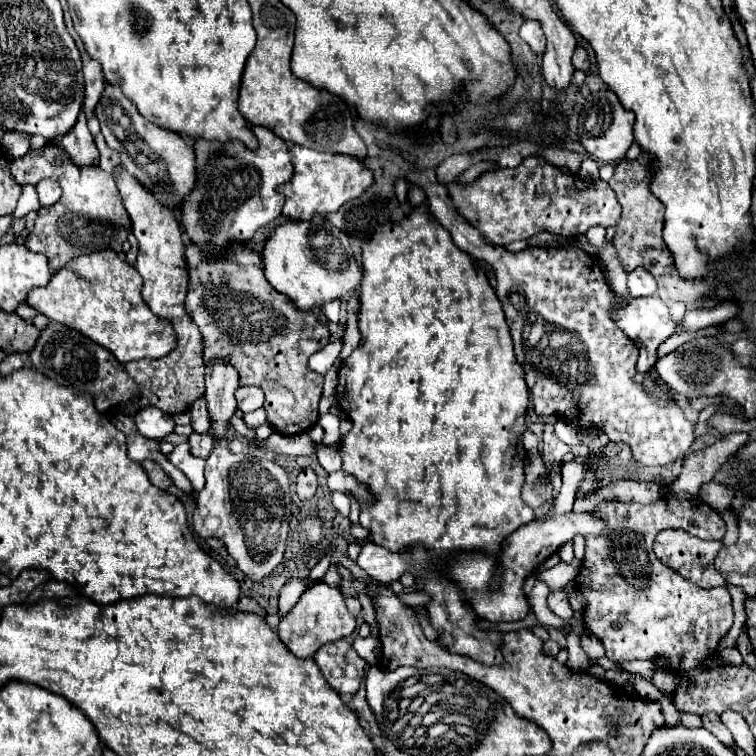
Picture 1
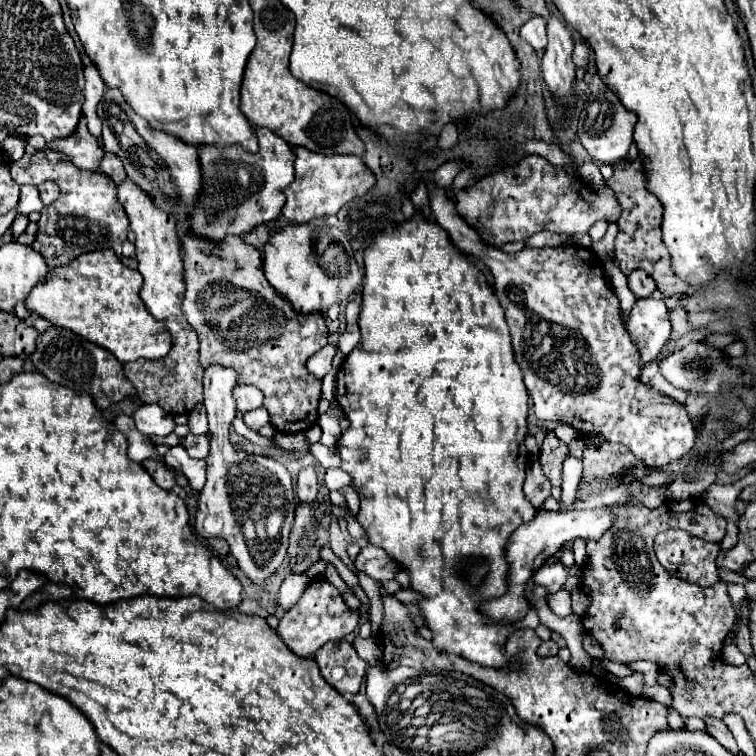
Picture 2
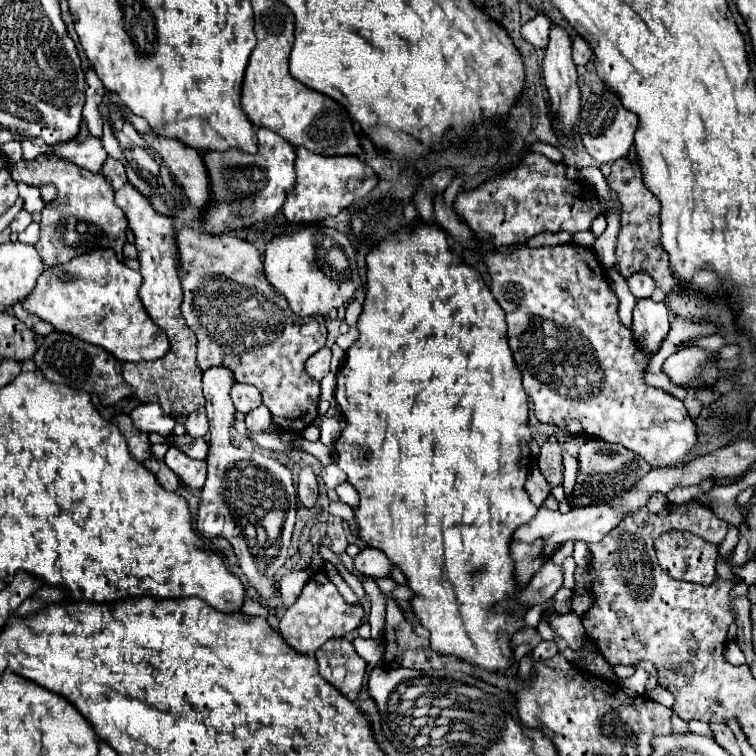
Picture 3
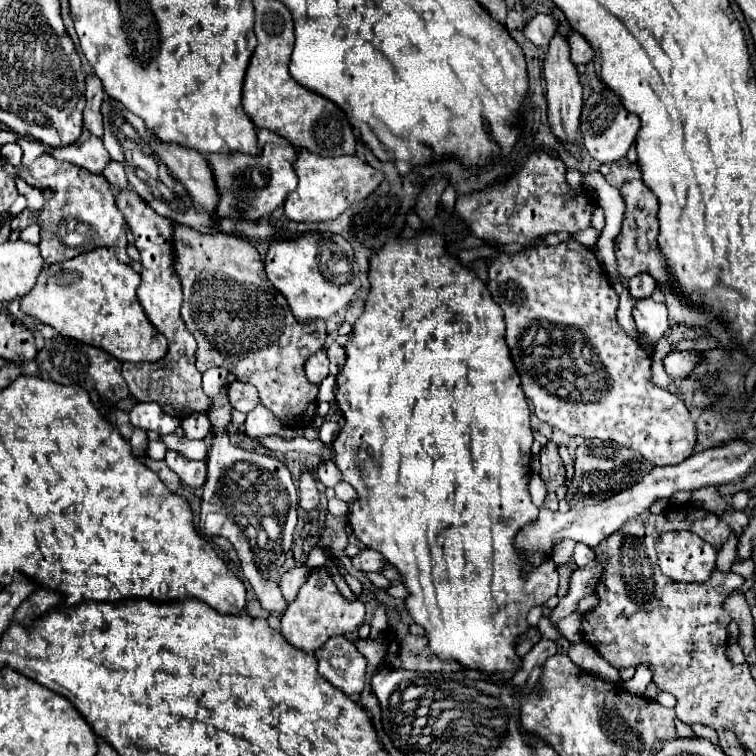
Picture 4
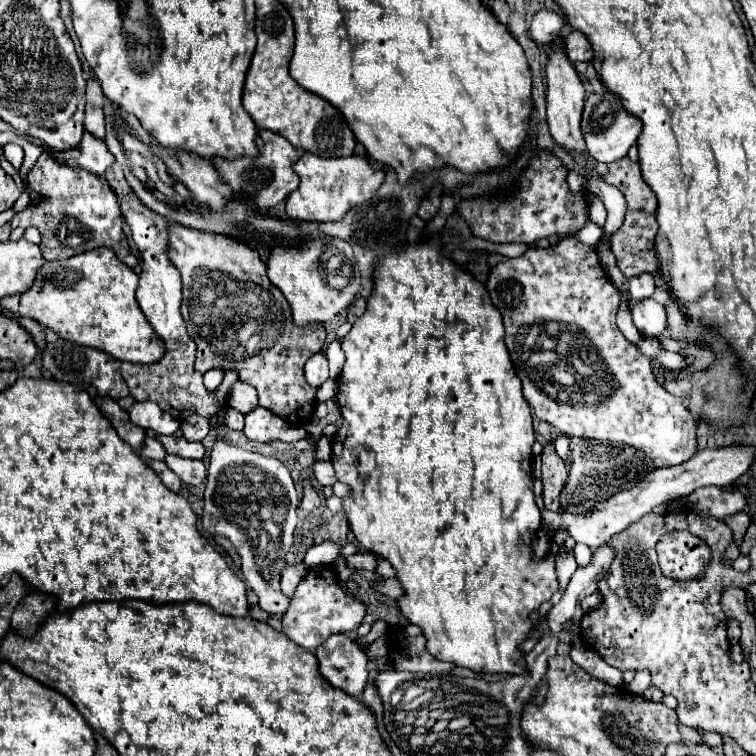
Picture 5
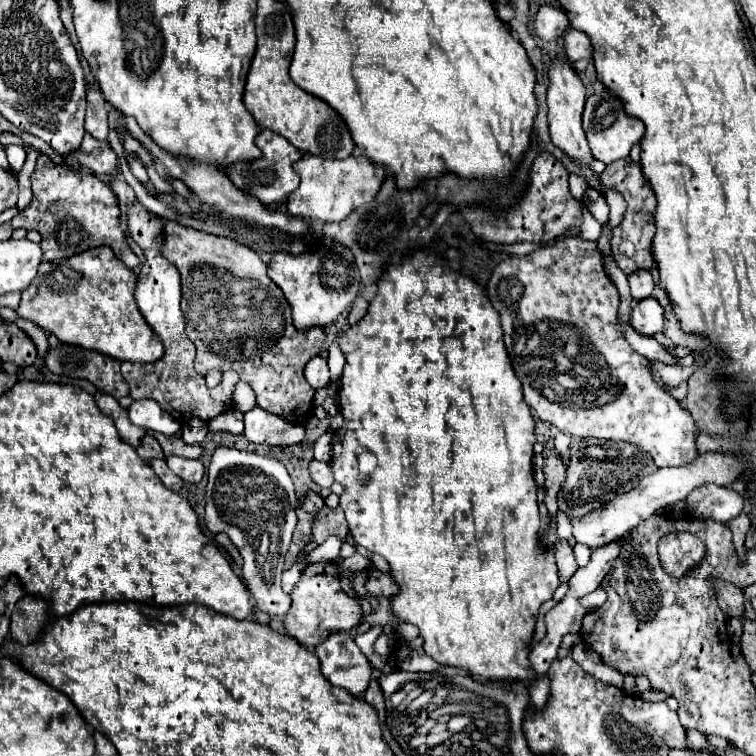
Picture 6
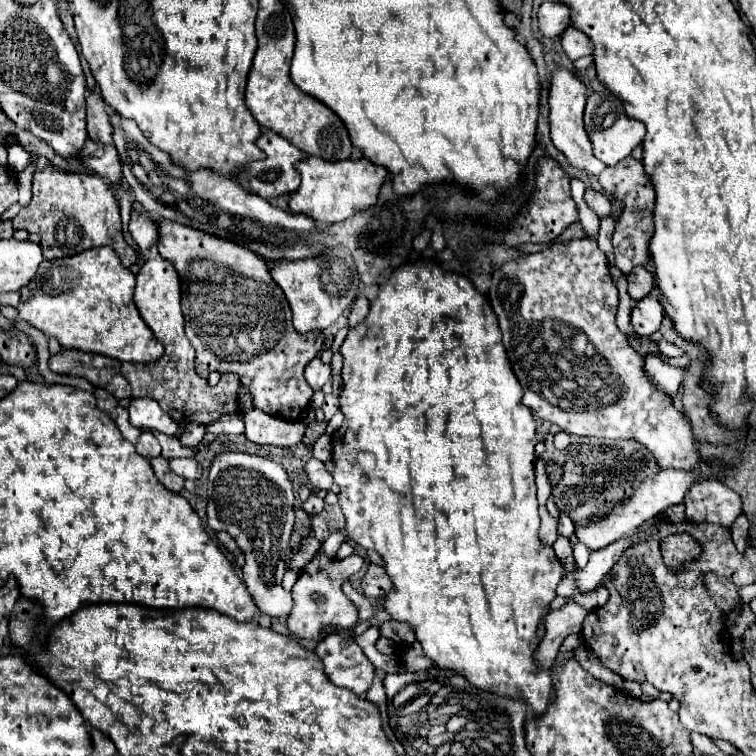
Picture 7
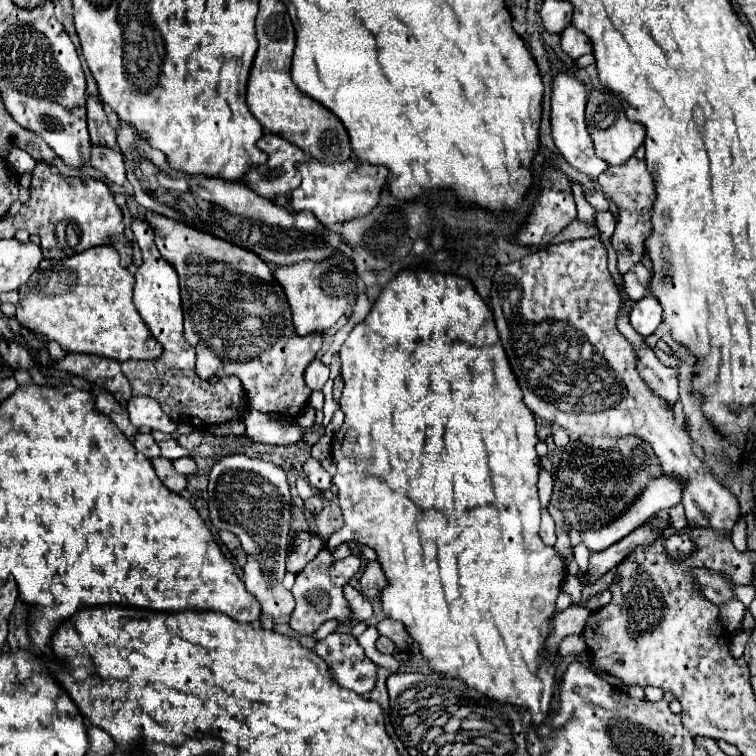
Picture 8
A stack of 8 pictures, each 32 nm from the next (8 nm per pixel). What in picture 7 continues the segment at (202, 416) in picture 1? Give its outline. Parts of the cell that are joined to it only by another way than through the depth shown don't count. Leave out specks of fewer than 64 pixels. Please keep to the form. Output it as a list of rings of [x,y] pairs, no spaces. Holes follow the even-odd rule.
[[[188,424],[188,426],[184,426],[184,432],[180,434],[180,442],[184,446],[192,448],[192,446],[198,446],[204,436],[206,436],[206,426],[204,424]]]

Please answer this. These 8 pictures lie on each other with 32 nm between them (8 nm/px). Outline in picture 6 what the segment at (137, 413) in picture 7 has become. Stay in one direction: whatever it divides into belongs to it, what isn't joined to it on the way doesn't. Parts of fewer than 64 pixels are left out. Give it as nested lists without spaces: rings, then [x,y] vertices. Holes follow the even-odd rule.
[[[136,400],[128,408],[128,412],[130,412],[132,424],[142,426],[146,430],[160,432],[160,434],[166,434],[166,436],[172,436],[180,430],[180,424],[168,412],[164,412],[156,404],[156,400]]]

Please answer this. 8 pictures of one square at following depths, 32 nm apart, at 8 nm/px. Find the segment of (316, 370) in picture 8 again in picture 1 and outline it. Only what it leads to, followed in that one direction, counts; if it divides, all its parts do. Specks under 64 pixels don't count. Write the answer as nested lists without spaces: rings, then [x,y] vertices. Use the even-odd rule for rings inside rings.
[[[338,338],[338,340],[334,340],[334,342],[330,342],[328,346],[324,346],[322,350],[318,350],[312,358],[310,358],[310,368],[314,370],[314,372],[318,372],[318,374],[326,374],[328,370],[330,370],[330,366],[334,364],[334,360],[340,356],[340,352],[342,352],[342,340]]]

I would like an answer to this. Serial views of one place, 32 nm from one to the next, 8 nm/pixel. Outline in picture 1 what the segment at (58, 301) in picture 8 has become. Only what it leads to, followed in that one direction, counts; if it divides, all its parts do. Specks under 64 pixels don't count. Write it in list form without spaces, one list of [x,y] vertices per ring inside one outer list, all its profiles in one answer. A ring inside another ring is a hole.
[[[104,250],[68,262],[68,266],[54,272],[46,288],[34,288],[28,294],[28,304],[50,320],[90,336],[126,364],[140,358],[162,358],[176,346],[170,320],[152,314],[140,290],[142,276],[138,270],[124,262],[114,250]]]

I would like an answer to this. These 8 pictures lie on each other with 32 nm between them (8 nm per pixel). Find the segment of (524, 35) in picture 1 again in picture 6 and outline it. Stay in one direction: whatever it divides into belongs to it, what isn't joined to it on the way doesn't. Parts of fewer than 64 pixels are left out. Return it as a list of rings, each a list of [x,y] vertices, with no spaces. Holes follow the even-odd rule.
[[[542,6],[534,18],[534,36],[540,40],[556,40],[564,34],[568,26],[568,16],[562,8]]]

